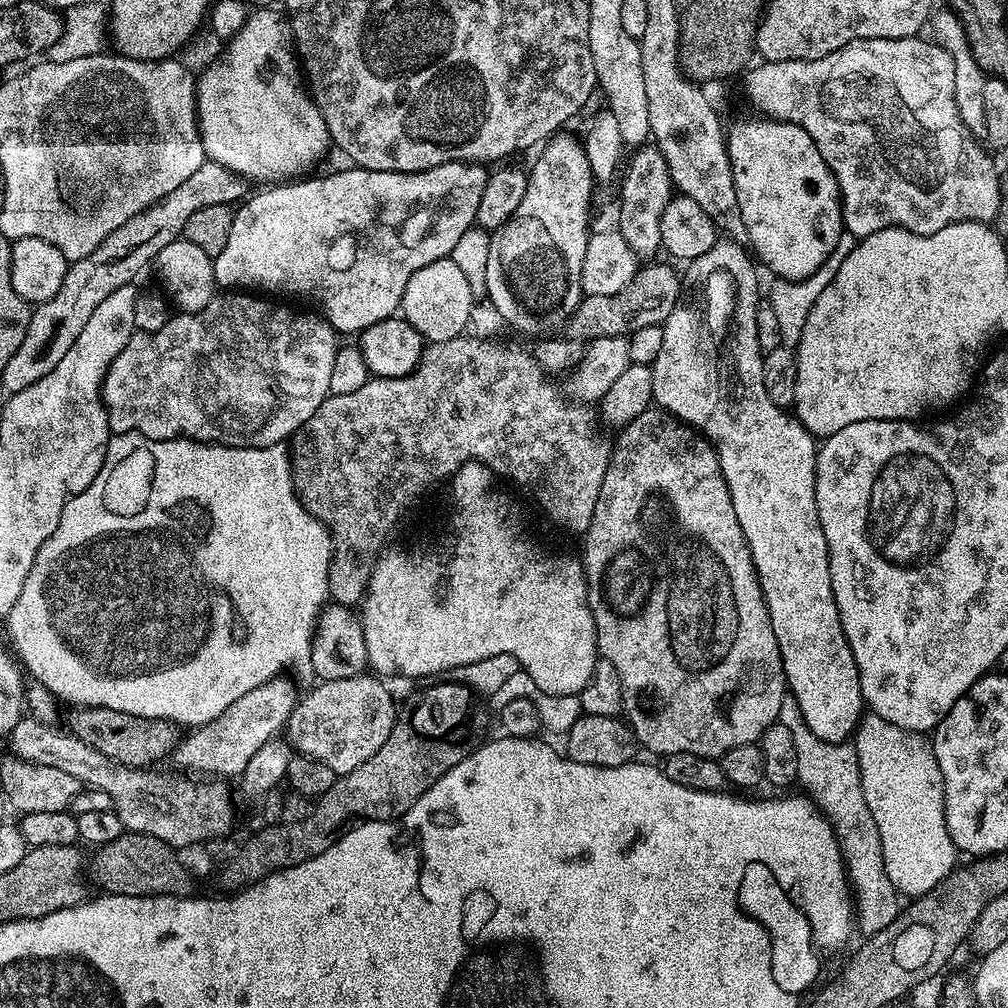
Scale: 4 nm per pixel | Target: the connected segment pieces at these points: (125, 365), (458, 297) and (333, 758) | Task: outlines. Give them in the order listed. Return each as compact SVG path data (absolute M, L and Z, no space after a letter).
M224 290L213 296L210 303L206 305L200 312L180 312L173 315L167 322L166 326L162 326L162 330L157 332L136 332L130 338L130 342L126 342L126 346L122 350L122 354L118 354L118 358L114 358L114 362L110 362L110 370L106 370L106 378L104 385L100 387L100 399L104 401L104 409L108 415L109 433L121 436L127 432L137 432L151 440L198 440L202 444L221 444L222 446L230 446L231 448L265 448L266 446L274 446L275 444L284 444L287 436L292 436L296 431L303 429L307 425L308 419L314 414L314 410L318 410L318 406L322 406L322 402L330 395L330 373L334 366L334 354L338 347L338 333L336 329L330 327L323 315L307 316L304 312L291 312L288 308L283 308L280 304L271 304L268 300L259 300L259 295L249 294L244 290Z
M450 258L430 262L430 266L422 266L406 282L406 294L400 303L403 319L414 326L427 341L428 344L446 342L450 338L458 338L465 335L468 319L472 316L472 287L466 282L466 274Z
M372 674L317 683L317 688L310 689L305 696L303 693L297 699L296 708L287 723L286 740L299 755L330 766L330 770L334 770L337 776L345 776L350 770L362 766L362 762L366 762L366 758L374 755L382 742L390 738L390 730L398 715L398 700L392 697L391 690L383 683L387 684Z

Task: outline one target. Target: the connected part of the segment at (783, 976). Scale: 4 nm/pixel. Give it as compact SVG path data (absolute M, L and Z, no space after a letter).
M747 864L744 867L744 877L738 890L740 899L740 909L750 918L754 918L760 925L768 931L768 937L772 939L772 973L774 982L782 986L782 990L803 994L812 983L820 976L820 960L818 949L812 939L812 927L807 918L804 917L804 911L796 907L796 901L788 895L785 888L780 885L778 878L765 864Z

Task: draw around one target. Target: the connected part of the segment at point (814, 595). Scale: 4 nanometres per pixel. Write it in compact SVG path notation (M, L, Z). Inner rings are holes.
M727 238L717 239L714 246L702 258L691 261L687 265L688 273L682 276L682 295L679 304L674 306L670 318L666 318L662 325L662 350L658 350L658 358L652 366L654 374L653 401L665 412L683 420L685 424L696 429L705 440L712 443L718 454L718 462L722 466L722 478L726 478L726 486L730 490L730 502L734 502L734 514L738 514L738 526L742 526L742 534L746 534L746 542L750 546L750 554L754 562L756 580L766 602L766 610L770 616L770 626L778 644L782 666L784 667L784 682L787 691L797 700L799 710L806 725L818 738L832 744L845 743L856 731L865 709L862 686L858 678L858 666L854 662L854 654L846 642L846 634L842 630L842 622L838 614L838 606L834 602L834 590L830 582L830 554L826 546L826 534L822 534L822 522L818 522L818 502L816 501L816 453L818 451L817 437L811 436L802 422L796 419L791 411L779 408L766 394L766 382L762 378L762 362L764 353L758 346L758 322L756 321L756 307L762 303L762 284L756 277L757 265L749 251L741 244Z

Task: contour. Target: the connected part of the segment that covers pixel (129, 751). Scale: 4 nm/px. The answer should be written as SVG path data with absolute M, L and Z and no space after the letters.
M76 706L68 711L67 731L82 738L86 746L94 746L98 754L106 754L106 758L114 758L122 766L151 769L159 760L166 761L173 755L182 739L182 732L169 720L158 718L142 718L138 714L126 714L122 710L106 710L105 708L86 708Z

